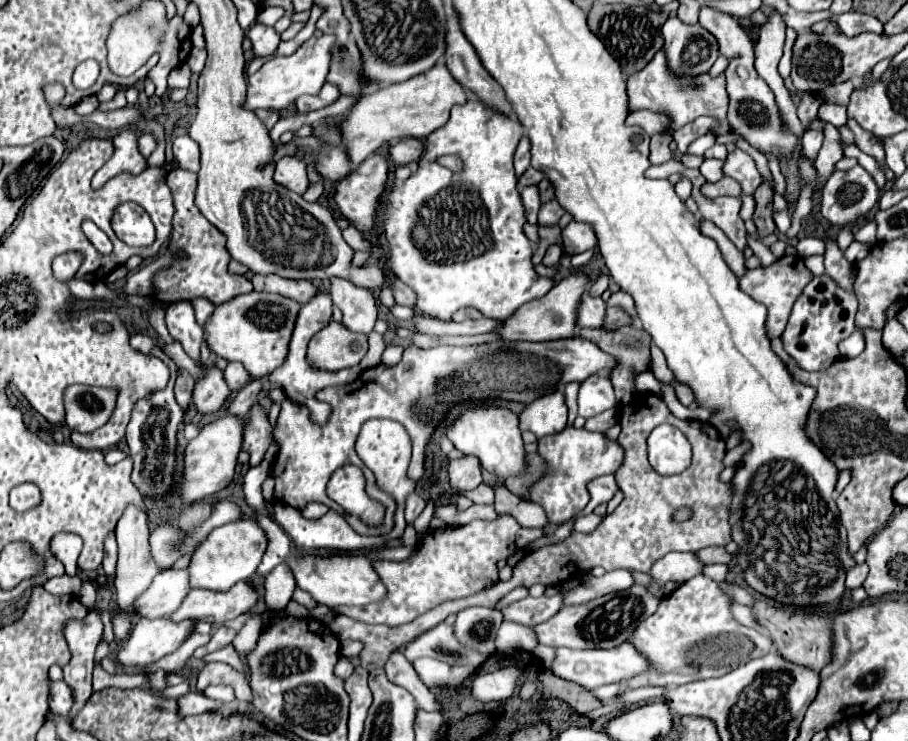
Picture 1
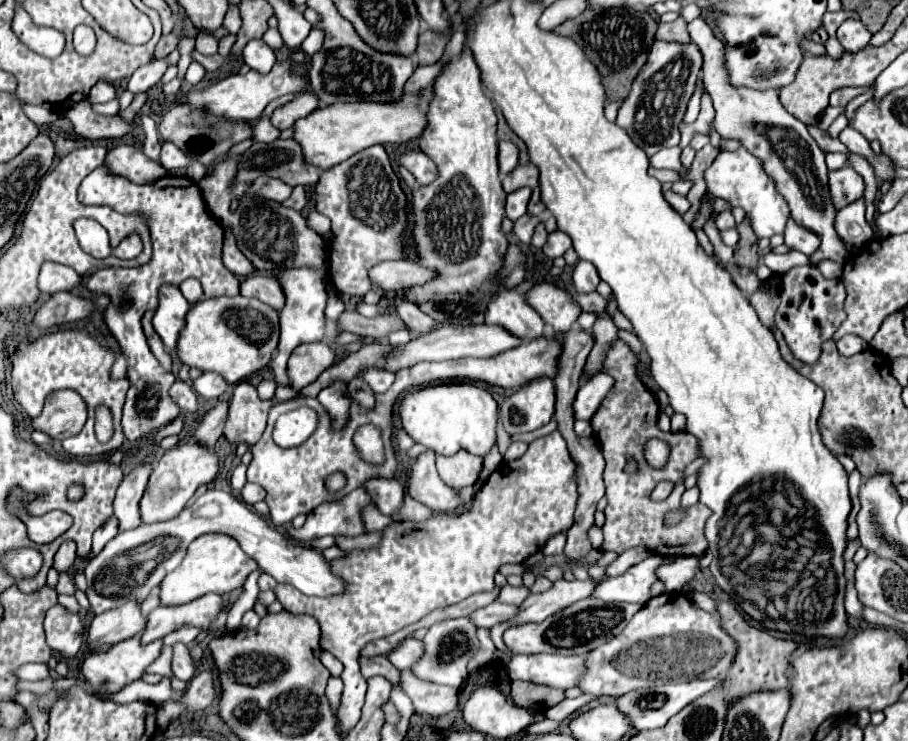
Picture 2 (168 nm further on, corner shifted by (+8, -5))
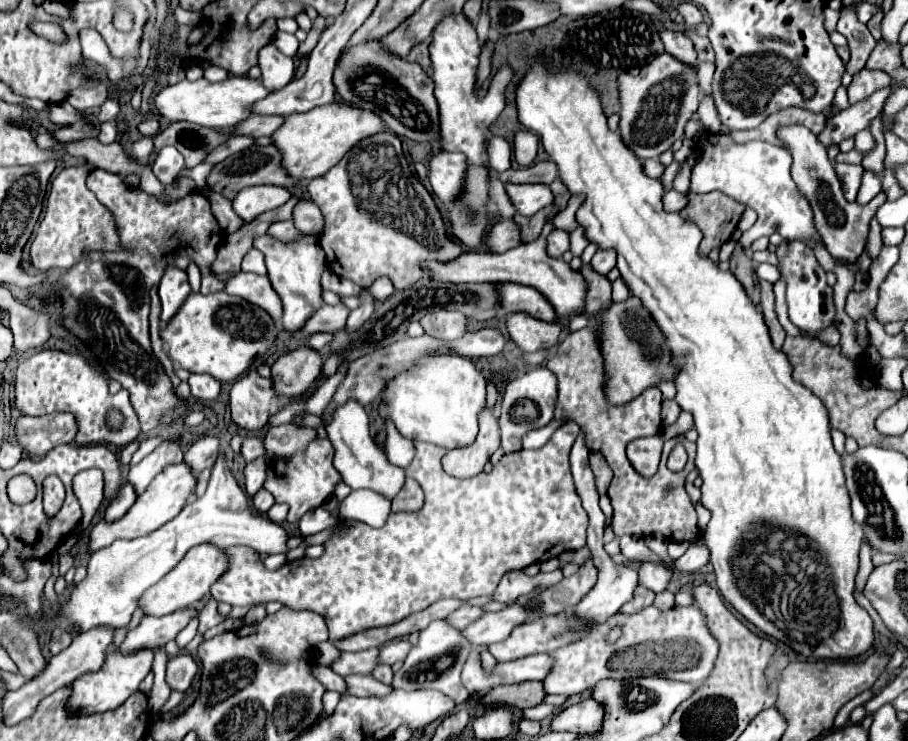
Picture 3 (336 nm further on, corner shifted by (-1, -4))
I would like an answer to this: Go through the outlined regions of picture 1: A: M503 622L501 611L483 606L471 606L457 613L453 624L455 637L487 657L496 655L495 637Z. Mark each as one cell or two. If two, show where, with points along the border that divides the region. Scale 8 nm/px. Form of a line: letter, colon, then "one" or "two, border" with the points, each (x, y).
A: one

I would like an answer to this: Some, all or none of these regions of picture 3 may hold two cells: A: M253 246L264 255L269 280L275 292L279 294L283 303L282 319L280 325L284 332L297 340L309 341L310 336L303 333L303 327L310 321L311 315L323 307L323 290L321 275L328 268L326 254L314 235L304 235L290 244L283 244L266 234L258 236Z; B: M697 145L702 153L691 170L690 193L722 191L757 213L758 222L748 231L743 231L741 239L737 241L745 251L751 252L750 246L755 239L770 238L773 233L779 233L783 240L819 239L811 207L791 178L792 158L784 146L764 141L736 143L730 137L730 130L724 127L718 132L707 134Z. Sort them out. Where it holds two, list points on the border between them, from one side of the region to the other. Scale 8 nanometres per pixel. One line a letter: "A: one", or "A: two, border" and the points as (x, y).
A: one
B: one

